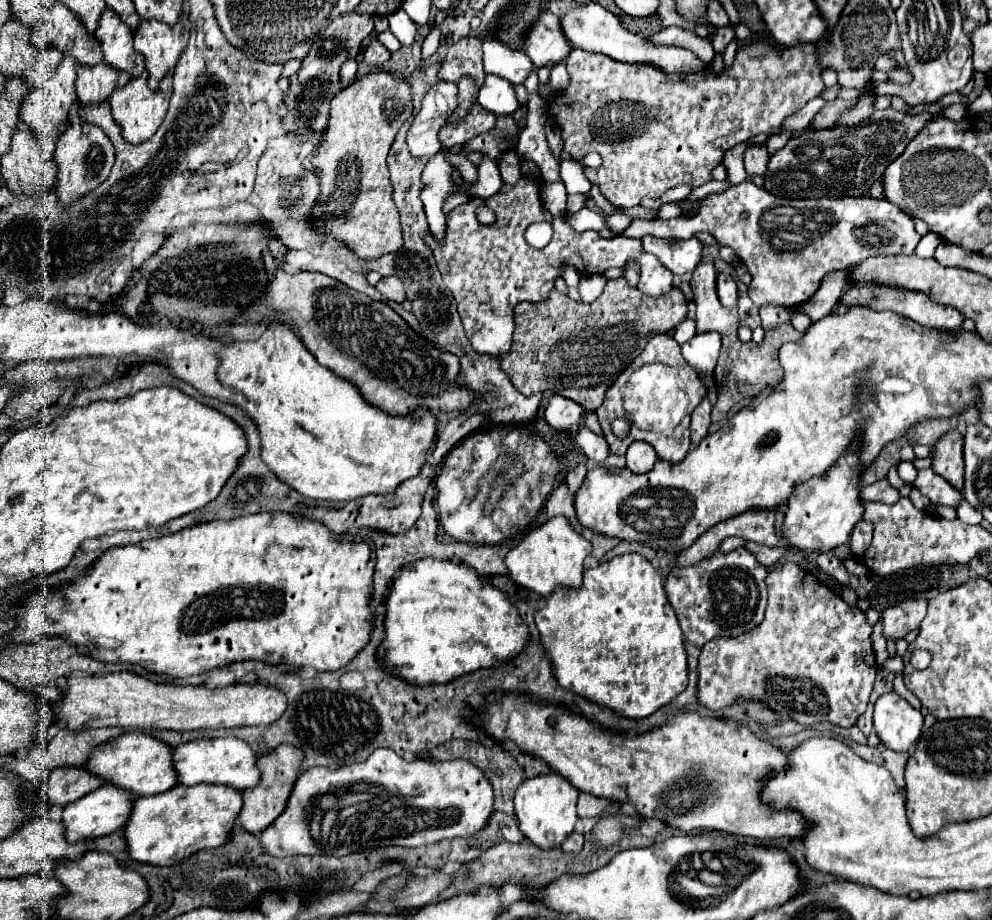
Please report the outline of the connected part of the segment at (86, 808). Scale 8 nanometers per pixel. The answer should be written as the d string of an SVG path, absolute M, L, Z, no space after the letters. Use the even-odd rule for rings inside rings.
M103 785L97 791L87 793L85 797L77 799L75 803L69 803L63 809L63 823L67 827L69 841L79 841L79 839L93 841L101 835L123 829L131 817L133 803L135 803L135 795L131 795L129 791L125 791L121 787L113 787L113 785Z

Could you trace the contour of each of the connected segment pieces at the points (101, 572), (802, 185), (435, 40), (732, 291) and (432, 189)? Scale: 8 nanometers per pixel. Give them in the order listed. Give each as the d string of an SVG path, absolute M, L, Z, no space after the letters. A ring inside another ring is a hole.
M281 511L245 513L235 519L225 519L225 521L215 519L215 521L199 523L199 525L181 529L173 535L141 541L137 545L109 549L83 577L75 579L73 583L67 583L43 597L41 595L27 597L17 607L15 617L19 619L19 625L13 631L13 641L37 643L37 641L43 641L45 635L61 635L63 639L73 641L75 645L85 645L89 649L89 655L103 663L135 663L135 665L143 665L151 673L167 673L171 677L199 675L215 667L225 667L235 661L247 661L247 659L257 659L269 665L289 663L299 667L313 667L317 671L339 671L349 661L353 661L357 653L371 639L373 617L375 617L369 607L369 601L373 595L373 571L375 571L375 549L373 549L373 541L367 537L349 537L345 533L335 535L321 521L313 521L297 513L281 513Z
M897 109L875 111L855 127L833 127L823 131L805 131L793 137L767 163L763 189L787 199L823 199L823 197L863 197L883 175L887 165L897 159L907 143L933 119L933 113L901 113Z
M438 27L431 29L430 33L425 38L422 45L422 59L426 60L428 57L433 55L441 42L441 32Z
M727 271L717 273L717 295L719 295L719 301L725 307L735 307L737 305L737 299L739 299L737 283Z
M441 149L437 155L433 155L427 161L425 167L425 189L421 191L421 199L425 205L429 231L437 237L445 237L445 221L447 215L441 211L445 195L455 191L455 183L451 181L451 163L445 159L449 149Z

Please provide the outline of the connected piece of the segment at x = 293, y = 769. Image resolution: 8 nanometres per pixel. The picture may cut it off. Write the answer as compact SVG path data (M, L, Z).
M279 745L275 751L271 751L269 755L259 759L259 769L261 769L261 781L257 787L243 791L243 809L237 817L239 823L243 823L243 827L249 833L261 833L265 831L283 811L285 805L289 801L289 793L293 791L293 785L297 781L297 777L301 775L301 763L303 763L305 755L301 749L297 749L295 745Z

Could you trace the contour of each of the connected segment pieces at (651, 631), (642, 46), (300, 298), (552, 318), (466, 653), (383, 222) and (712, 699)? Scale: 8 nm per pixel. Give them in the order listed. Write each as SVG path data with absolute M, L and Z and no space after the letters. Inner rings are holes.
M625 553L601 563L595 569L587 569L583 587L559 587L553 595L549 595L545 607L535 613L535 623L541 633L543 647L553 661L557 681L565 689L631 719L641 719L655 713L659 707L667 705L681 691L685 691L689 671L683 633L673 607L667 601L663 583L665 579L649 559L639 553Z
M589 3L581 7L573 7L565 17L561 17L563 23L563 33L569 37L569 41L585 51L595 51L595 53L605 53L613 57L615 61L623 63L645 63L661 69L663 73L699 73L705 71L705 63L689 49L683 47L673 47L673 45L655 45L647 41L645 37L627 31L619 17L601 7L599 3Z
M279 267L275 269L275 281L267 285L265 295L261 297L259 303L251 305L243 313L245 323L261 321L263 317L271 315L271 311L277 311L277 321L293 323L301 335L301 341L307 345L307 349L317 357L317 361L337 375L353 381L363 397L369 397L371 405L379 405L381 409L393 413L393 415L405 415L417 409L419 405L425 405L433 411L465 411L469 403L477 397L473 391L461 389L459 383L459 361L453 353L447 351L437 351L439 347L431 345L423 337L419 337L389 305L373 301L339 281L333 281L327 275L321 273L307 273L307 271L297 271L297 273L285 273ZM423 345L433 347L435 351L421 351Z
M617 277L593 303L577 303L553 289L549 301L515 307L513 349L499 359L499 365L525 395L551 389L577 401L585 411L595 411L611 383L645 349L649 335L671 333L685 319L687 299L679 285L661 297L651 297L631 287L625 277Z
M419 559L399 571L387 597L385 629L387 637L381 649L387 669L417 685L445 683L481 667L499 667L517 657L531 639L525 621L505 593L483 581L475 569L449 559Z
M387 71L367 73L333 97L325 139L317 147L317 151L303 161L303 167L317 175L321 187L317 205L311 211L313 215L311 227L321 235L321 239L333 237L335 241L347 245L361 259L377 259L385 253L401 249L403 237L401 237L399 213L393 205L391 195L393 189L389 183L389 169L385 159L399 127L409 119L411 113L413 113L413 99L409 83Z
M787 561L785 565L769 571L767 575L767 591L769 591L769 603L767 603L767 613L765 613L765 619L761 621L761 625L757 625L757 629L753 631L747 631L747 633L741 633L737 637L717 637L717 639L711 639L703 645L701 649L701 655L699 655L699 701L703 707L711 709L711 711L717 711L717 709L723 709L723 707L729 707L737 701L759 701L759 703L765 703L769 709L773 709L777 715L781 717L789 717L805 727L811 727L815 723L821 723L821 721L829 721L833 725L839 725L839 727L853 727L857 723L857 717L865 711L867 707L867 701L869 701L869 695L873 691L873 683L875 683L875 677L877 677L877 663L875 663L875 653L873 653L873 645L871 645L871 625L867 623L867 617L861 609L849 605L843 601L843 597L829 589L829 585L821 583L813 573L801 569L797 563L791 563Z

